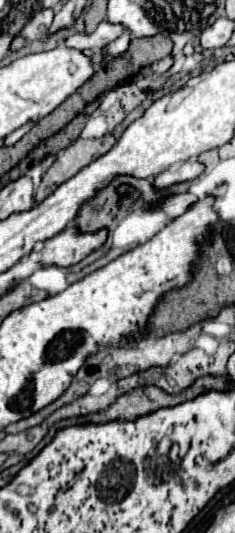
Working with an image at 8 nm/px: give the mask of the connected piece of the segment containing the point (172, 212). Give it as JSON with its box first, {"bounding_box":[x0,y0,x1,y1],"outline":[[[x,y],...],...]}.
{"bounding_box":[159,194,197,218],"outline":[[[177,194],[177,196],[169,196],[167,200],[163,200],[163,204],[159,204],[159,208],[161,208],[169,218],[177,218],[177,216],[181,216],[193,202],[197,202],[195,196],[191,196],[191,194]]]}

